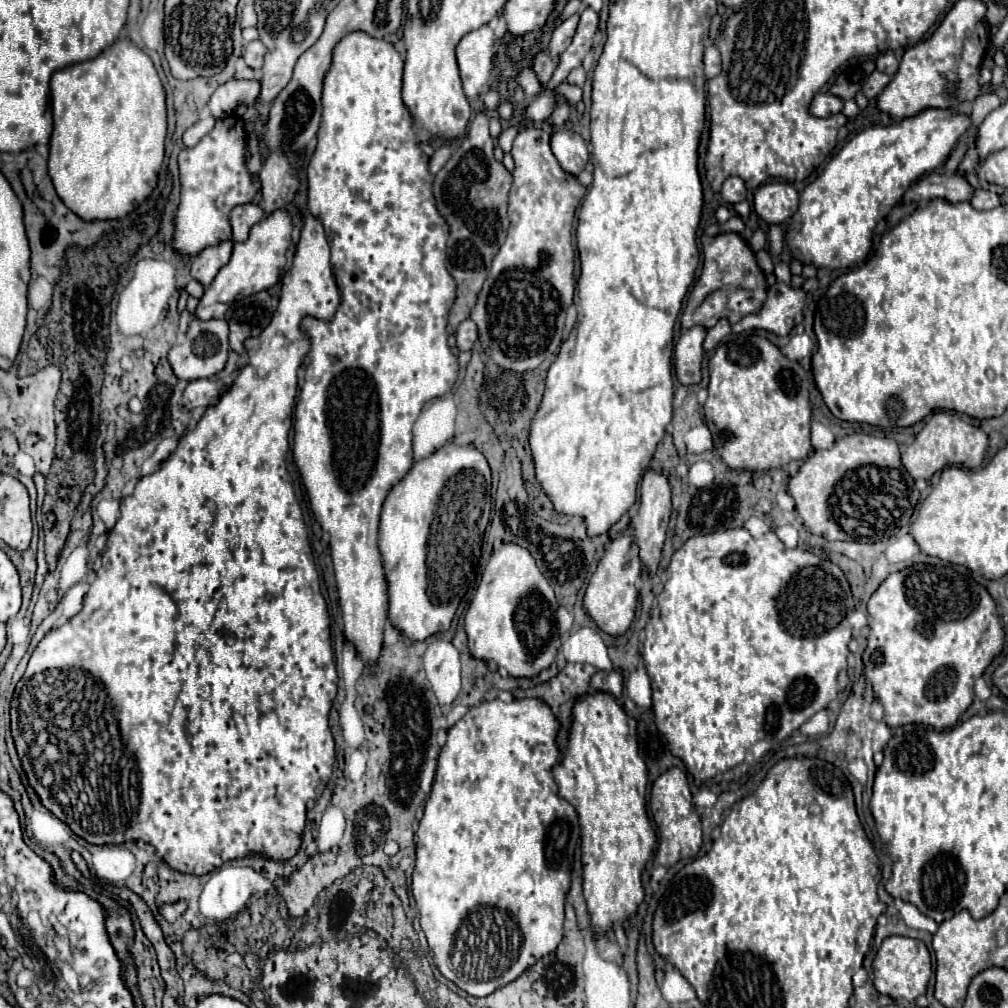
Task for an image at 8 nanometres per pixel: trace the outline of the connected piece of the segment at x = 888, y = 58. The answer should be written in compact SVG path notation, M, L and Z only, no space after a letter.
M886 52L886 54L880 54L878 60L876 60L876 68L880 72L886 72L888 76L894 76L898 72L898 58L892 54L892 52Z

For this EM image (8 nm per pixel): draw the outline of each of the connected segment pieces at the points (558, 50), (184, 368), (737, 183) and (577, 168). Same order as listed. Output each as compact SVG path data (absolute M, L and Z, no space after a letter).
M574 14L574 16L570 16L570 18L566 18L556 30L554 30L554 34L552 34L552 38L550 38L550 44L548 44L548 48L546 48L546 52L552 56L552 58L558 58L558 54L562 54L568 46L570 46L570 40L572 40L572 36L574 36L574 32L576 32L576 26L578 26L578 14Z
M188 298L188 310L192 314L190 320L190 328L186 332L186 340L182 344L174 344L172 350L168 352L168 364L172 366L174 374L180 380L198 380L198 378L212 378L214 374L218 374L224 364L226 364L226 356L228 356L228 332L226 332L226 320L208 320L202 322L198 318L194 318L194 308L198 306L196 298Z
M732 176L732 178L728 178L728 180L724 182L720 196L722 196L722 200L728 202L728 204L742 202L742 200L746 198L746 186L744 186L744 182L742 182L740 178Z
M572 130L554 132L550 138L550 146L552 146L552 152L554 152L556 160L560 162L560 166L574 176L578 176L584 170L586 162L590 160L586 142L582 140L580 134L576 134Z

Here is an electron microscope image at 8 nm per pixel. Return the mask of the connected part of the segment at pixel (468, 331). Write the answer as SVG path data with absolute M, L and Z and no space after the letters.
M464 320L456 330L456 346L458 346L458 350L470 350L476 340L478 340L476 324L472 320Z

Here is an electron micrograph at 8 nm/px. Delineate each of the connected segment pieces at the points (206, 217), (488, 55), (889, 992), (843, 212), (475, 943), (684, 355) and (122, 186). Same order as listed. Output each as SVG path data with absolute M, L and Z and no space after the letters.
M228 116L224 120L216 120L214 128L194 148L180 152L180 204L174 214L172 250L182 258L196 256L204 248L232 240L232 228L228 220L230 210L238 204L252 202L260 190L260 184L252 182L242 158L244 148L246 132L242 128L242 118Z
M488 26L466 34L456 46L456 60L467 98L477 97L494 72L494 32Z
M888 936L878 948L878 954L874 958L874 986L880 994L914 1002L918 996L926 992L930 976L932 976L932 958L922 940L906 936Z
M928 108L898 124L866 128L854 136L800 194L800 206L786 232L792 258L802 264L832 270L862 264L872 248L876 224L900 202L906 188L922 174L946 162L968 128L968 114Z
M534 698L514 700L510 704L502 700L482 702L468 710L468 714L448 730L448 740L442 746L438 756L436 780L432 784L432 792L428 796L424 818L416 830L416 868L412 874L412 896L416 900L416 908L420 914L420 924L428 940L428 948L434 964L442 972L444 978L454 982L460 990L470 996L486 998L494 990L514 982L524 970L532 968L542 956L556 950L562 940L562 924L564 924L564 898L570 890L570 868L574 860L574 848L580 838L580 824L576 810L558 796L558 786L554 782L552 770L562 760L556 736L560 730L560 722L552 714L552 710Z
M694 326L686 330L674 348L674 372L680 384L700 384L700 364L702 364L702 342L706 330L702 326Z
M118 38L112 46L104 48L96 58L84 60L78 64L70 64L62 70L56 70L50 80L50 96L52 96L52 116L54 116L54 130L50 136L50 158L48 158L48 172L54 182L54 188L60 196L60 200L72 210L78 212L84 220L108 220L108 218L122 218L132 210L134 202L142 202L150 196L150 192L156 186L158 172L164 160L164 138L166 138L166 94L162 88L162 82L158 78L158 72L154 68L154 62L150 56L146 56L132 40Z

